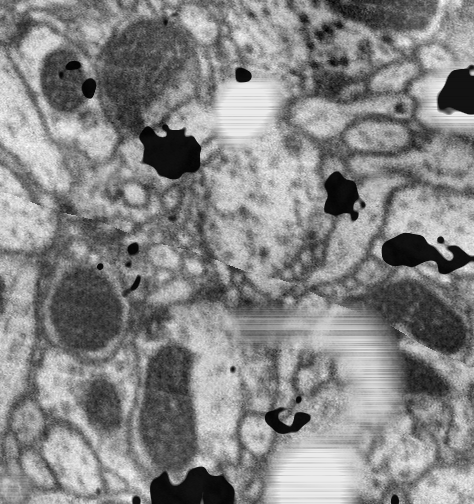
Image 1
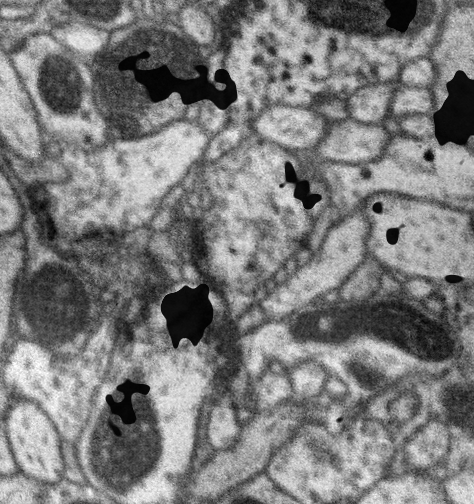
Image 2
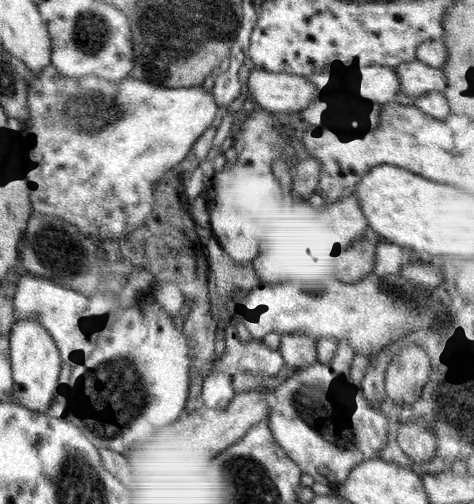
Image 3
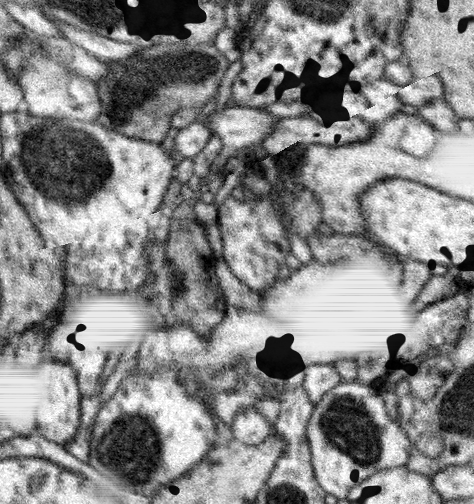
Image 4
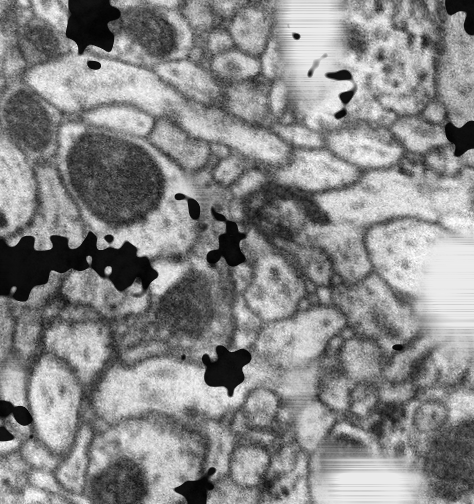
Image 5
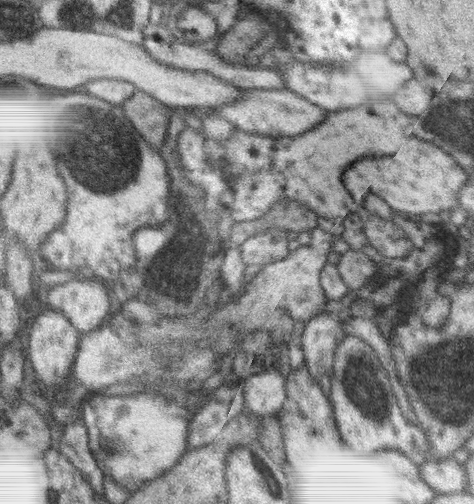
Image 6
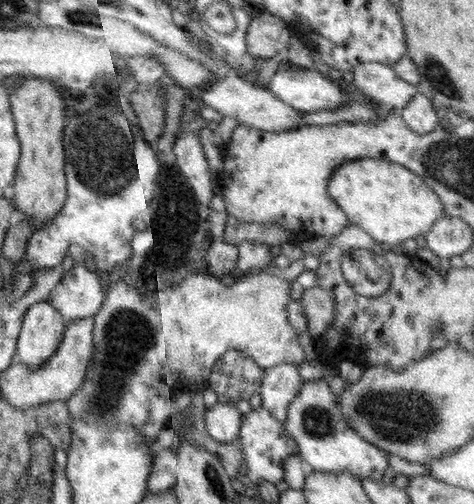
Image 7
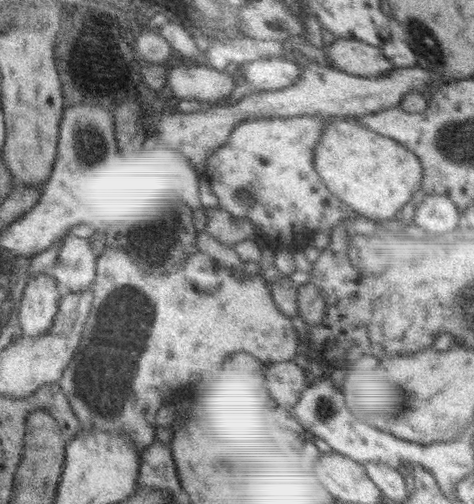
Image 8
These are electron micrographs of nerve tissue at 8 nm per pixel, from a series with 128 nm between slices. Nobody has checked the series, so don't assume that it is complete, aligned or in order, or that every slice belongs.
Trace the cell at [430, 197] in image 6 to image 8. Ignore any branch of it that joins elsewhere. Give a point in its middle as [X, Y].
[376, 175]

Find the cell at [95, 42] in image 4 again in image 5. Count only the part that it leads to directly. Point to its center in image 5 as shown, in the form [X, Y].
[195, 82]

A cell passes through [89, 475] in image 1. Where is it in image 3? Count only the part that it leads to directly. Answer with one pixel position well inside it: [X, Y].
[34, 358]

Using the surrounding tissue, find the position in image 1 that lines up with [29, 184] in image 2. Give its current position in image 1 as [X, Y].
[32, 179]

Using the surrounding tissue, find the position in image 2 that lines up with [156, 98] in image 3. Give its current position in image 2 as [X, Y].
[127, 146]

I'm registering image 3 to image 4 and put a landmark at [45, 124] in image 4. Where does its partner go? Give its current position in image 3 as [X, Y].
[74, 73]

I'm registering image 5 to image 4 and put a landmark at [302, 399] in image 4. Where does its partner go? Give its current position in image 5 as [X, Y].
[299, 435]

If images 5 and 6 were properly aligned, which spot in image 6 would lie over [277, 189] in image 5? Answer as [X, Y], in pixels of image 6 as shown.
[261, 140]

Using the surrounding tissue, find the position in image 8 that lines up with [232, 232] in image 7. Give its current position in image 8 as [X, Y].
[225, 225]

